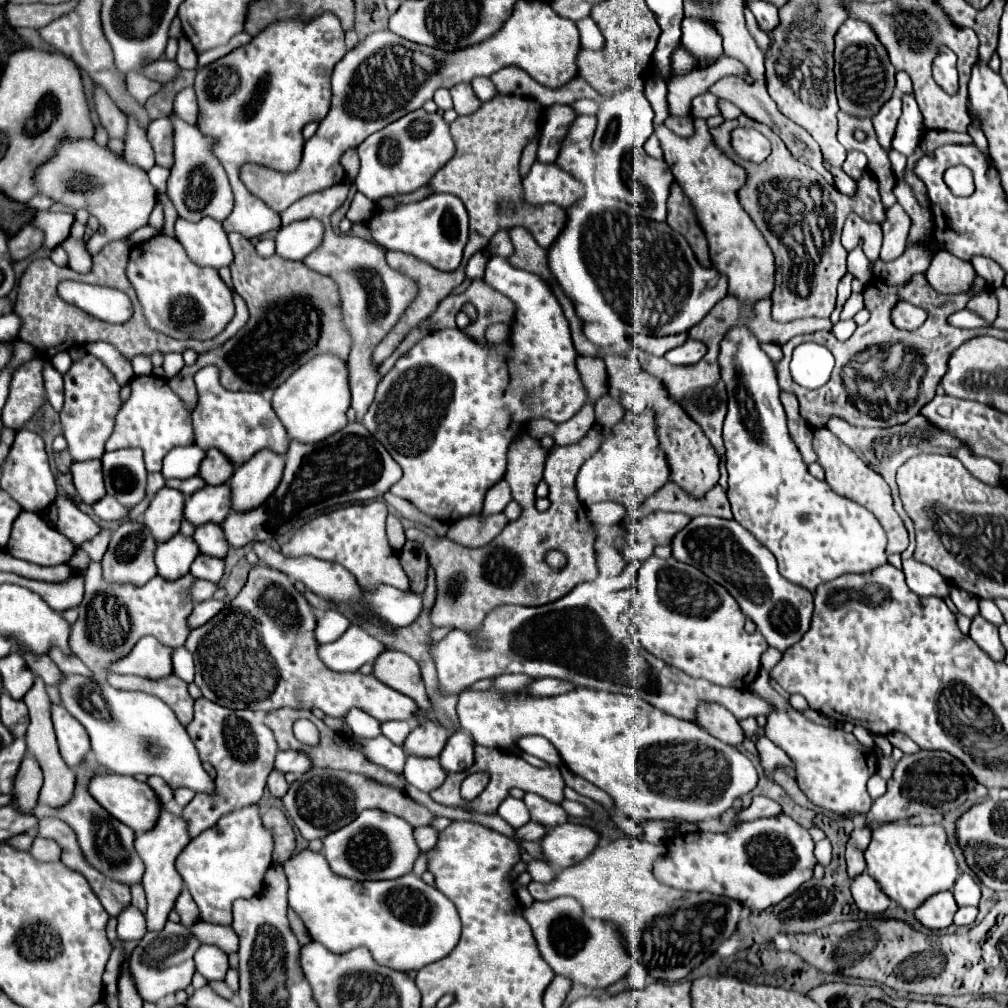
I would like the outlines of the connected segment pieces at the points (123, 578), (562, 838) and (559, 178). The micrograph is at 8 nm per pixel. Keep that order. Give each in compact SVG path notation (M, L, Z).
M124 522L116 532L112 532L108 550L102 558L102 576L110 584L132 584L142 586L150 578L156 576L156 564L152 560L152 552L156 550L156 542L148 532L144 532L144 526L140 522Z
M562 824L556 828L548 828L544 834L540 848L544 860L556 868L568 868L588 856L598 842L598 834L588 826L578 824Z
M534 162L530 172L522 178L524 202L530 206L558 204L570 208L580 196L584 196L584 186L560 170L556 164Z

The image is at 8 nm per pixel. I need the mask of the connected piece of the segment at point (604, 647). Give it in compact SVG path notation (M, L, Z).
M582 582L578 584L570 594L566 594L564 598L552 602L552 604L544 604L544 606L536 606L536 608L528 608L528 606L498 606L492 612L488 612L482 624L482 636L486 638L486 648L484 650L476 650L472 648L472 640L466 632L462 630L452 630L448 632L440 642L436 642L430 648L432 660L436 662L438 668L438 678L440 678L440 688L444 694L460 694L462 690L466 690L470 684L484 680L484 678L494 678L500 674L526 674L530 678L558 678L558 680L566 680L572 682L576 686L584 686L584 688L592 688L592 690L606 690L606 692L624 692L630 696L638 696L642 700L646 700L648 704L678 716L682 720L696 720L696 712L700 704L720 704L724 708L728 708L738 720L744 720L748 716L758 716L762 714L761 710L765 710L765 717L772 711L772 706L746 690L736 690L736 688L722 688L716 684L710 684L706 680L696 680L686 676L684 672L666 666L662 660L654 658L650 652L642 650L640 644L630 636L628 632L622 628L620 622L612 620L608 616L608 612L596 602L596 588L592 586L596 582Z

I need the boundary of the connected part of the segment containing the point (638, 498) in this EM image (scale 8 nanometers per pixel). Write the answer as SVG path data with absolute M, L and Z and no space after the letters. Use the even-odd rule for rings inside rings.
M626 411L624 420L612 430L604 432L600 448L582 464L576 476L576 490L580 502L586 506L614 500L622 502L628 512L638 512L640 504L666 482L670 482L670 470L662 452L658 450L652 414L644 412L642 416L634 416L632 412Z

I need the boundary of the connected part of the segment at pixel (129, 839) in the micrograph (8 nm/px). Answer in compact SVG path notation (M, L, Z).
M82 762L78 768L76 768L76 788L74 788L74 796L70 798L68 804L62 806L62 812L56 812L56 818L60 814L60 820L64 820L78 836L78 844L86 856L86 860L96 868L100 870L104 876L112 878L112 880L118 880L118 882L124 882L124 884L134 884L134 882L140 882L142 880L142 872L144 872L144 866L140 864L140 858L136 856L136 850L132 846L134 842L134 832L120 824L114 816L110 816L88 792L88 782L94 778L94 776L102 776L102 774L108 774L108 768L100 766L100 764L90 764L90 762Z

